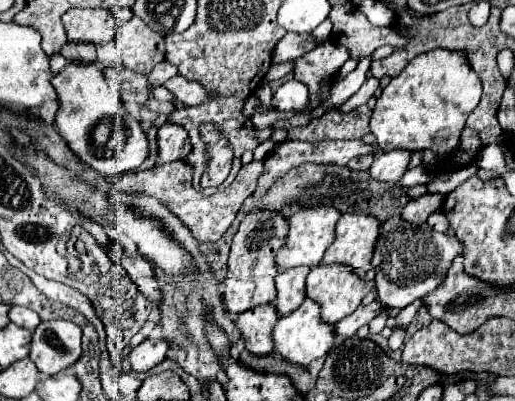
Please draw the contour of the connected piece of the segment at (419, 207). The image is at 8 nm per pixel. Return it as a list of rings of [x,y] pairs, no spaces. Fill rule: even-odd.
[[[431,193],[421,195],[421,197],[409,201],[409,203],[403,207],[401,217],[403,217],[405,221],[409,221],[409,223],[415,223],[415,225],[425,223],[427,217],[429,217],[433,211],[439,211],[439,209],[441,209],[443,199],[445,199],[445,197],[443,197],[441,193],[437,193],[437,195],[431,195]]]

